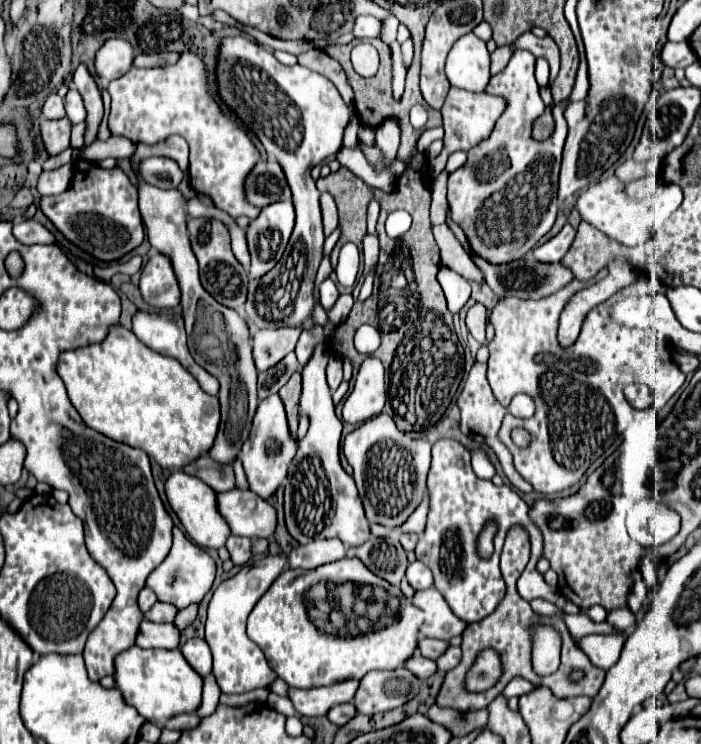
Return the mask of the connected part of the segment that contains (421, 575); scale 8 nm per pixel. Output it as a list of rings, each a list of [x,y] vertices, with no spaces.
[[[414,561],[414,563],[410,563],[410,565],[408,565],[406,579],[408,579],[408,583],[410,583],[416,591],[434,587],[432,571],[428,571],[428,567],[424,567],[424,563],[420,563],[420,561]]]

